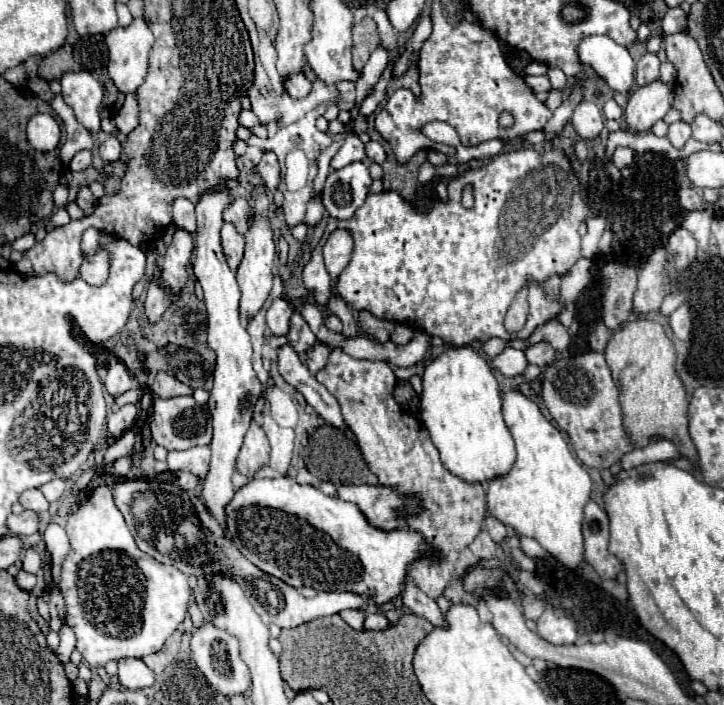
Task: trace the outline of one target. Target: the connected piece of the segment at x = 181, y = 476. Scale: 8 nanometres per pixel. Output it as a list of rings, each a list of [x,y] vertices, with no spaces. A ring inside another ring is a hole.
[[[178,471],[176,473],[176,477],[178,477],[178,485],[184,489],[184,491],[192,491],[196,485],[198,485],[198,477],[194,477],[192,473],[184,473],[184,471]]]

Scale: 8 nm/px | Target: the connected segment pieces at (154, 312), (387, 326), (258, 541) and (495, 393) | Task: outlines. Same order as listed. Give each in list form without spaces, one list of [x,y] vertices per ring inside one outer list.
[[[156,271],[156,277],[150,283],[146,299],[144,299],[144,313],[146,313],[146,317],[148,317],[150,323],[156,323],[162,317],[162,313],[166,311],[166,307],[168,307],[168,303],[166,303],[166,291],[160,287],[158,277],[160,277],[160,273]]]
[[[360,311],[358,315],[358,321],[360,321],[360,327],[364,333],[368,333],[372,339],[380,341],[380,343],[386,343],[392,335],[392,331],[396,329],[398,323],[394,321],[386,321],[386,319],[378,319],[374,315],[370,315],[368,311]]]
[[[254,477],[248,485],[238,489],[234,499],[228,503],[226,523],[234,545],[264,573],[278,577],[296,589],[312,587],[316,591],[350,591],[356,595],[366,595],[374,599],[376,605],[384,605],[402,593],[408,569],[414,561],[428,557],[438,559],[438,553],[430,547],[422,533],[408,527],[394,531],[378,529],[354,503],[324,495],[312,485],[298,485],[290,477]]]
[[[448,349],[428,361],[422,375],[422,421],[440,451],[442,465],[466,483],[488,483],[514,465],[514,441],[502,419],[498,381],[486,359],[470,349]]]

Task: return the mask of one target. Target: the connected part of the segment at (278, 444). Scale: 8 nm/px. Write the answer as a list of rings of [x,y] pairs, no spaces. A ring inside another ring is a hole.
[[[266,407],[264,411],[264,431],[268,435],[268,441],[272,445],[272,455],[270,455],[270,467],[280,471],[282,475],[288,473],[290,467],[290,459],[292,459],[292,449],[294,449],[294,431],[284,431],[282,427],[278,427],[272,417],[270,417],[270,409]]]

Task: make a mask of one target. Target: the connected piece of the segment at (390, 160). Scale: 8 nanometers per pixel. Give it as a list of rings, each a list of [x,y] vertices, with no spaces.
[[[374,113],[368,117],[368,135],[372,141],[378,141],[386,149],[386,161],[382,163],[384,169],[384,191],[398,191],[402,199],[412,201],[418,187],[418,169],[426,161],[428,151],[420,151],[416,157],[412,157],[408,163],[400,165],[392,153],[392,147],[380,137],[380,133],[374,129]]]

